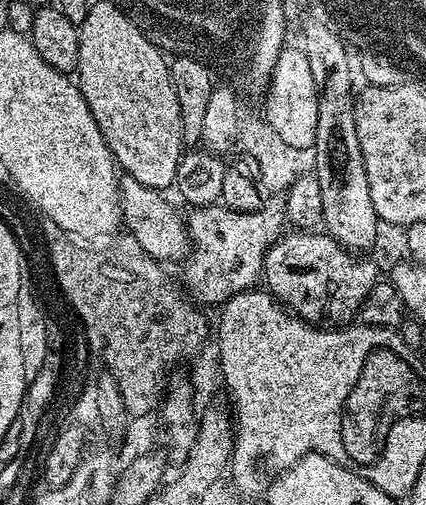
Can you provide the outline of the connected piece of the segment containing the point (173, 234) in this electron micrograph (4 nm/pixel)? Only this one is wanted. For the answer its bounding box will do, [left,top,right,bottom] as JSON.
[119,174,191,264]

